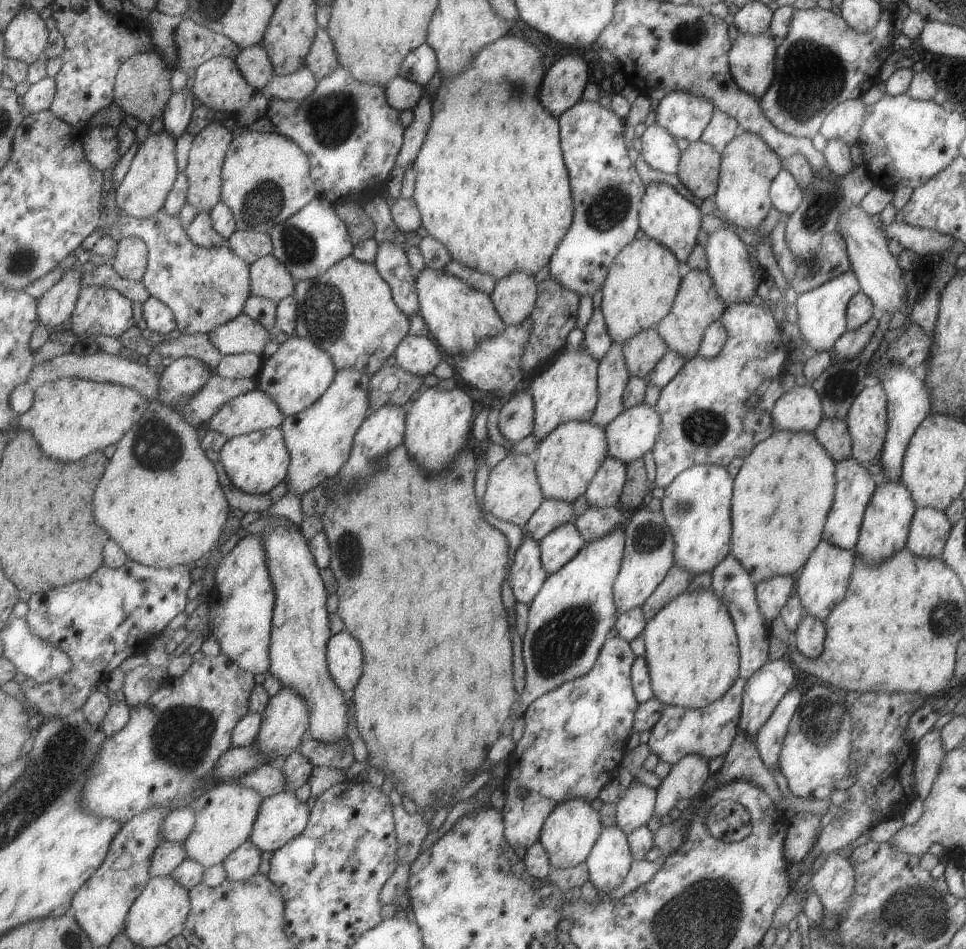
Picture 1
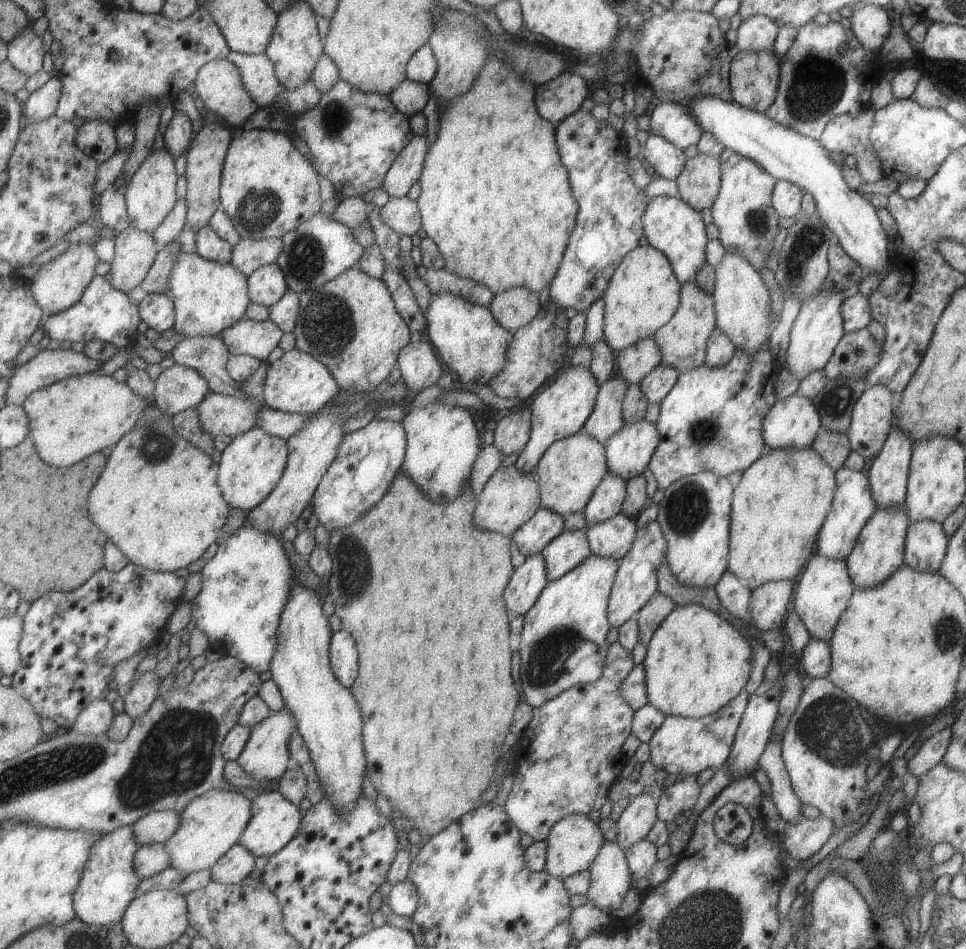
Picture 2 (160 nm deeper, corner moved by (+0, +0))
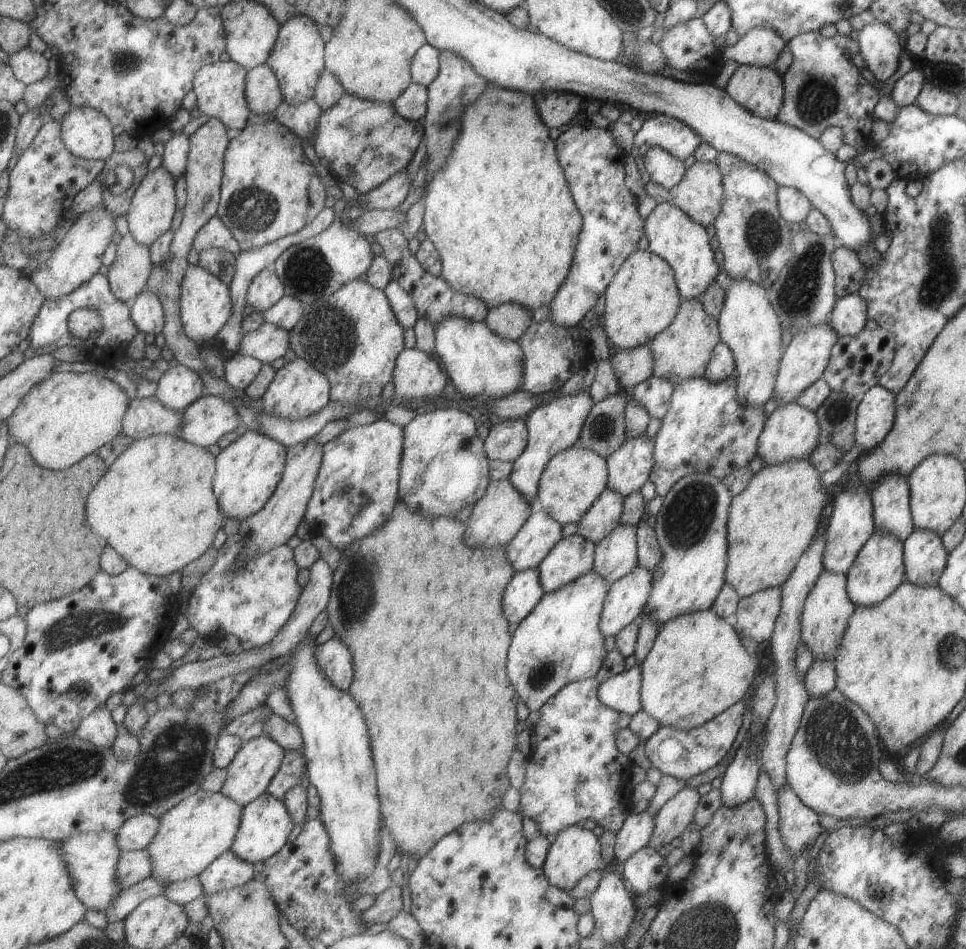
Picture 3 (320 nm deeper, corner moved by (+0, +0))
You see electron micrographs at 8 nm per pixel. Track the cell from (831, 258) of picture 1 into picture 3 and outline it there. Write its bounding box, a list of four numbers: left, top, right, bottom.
[831,245,864,299]

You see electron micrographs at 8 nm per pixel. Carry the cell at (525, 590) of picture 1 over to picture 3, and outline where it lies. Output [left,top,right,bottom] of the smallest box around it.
[501,568,543,623]

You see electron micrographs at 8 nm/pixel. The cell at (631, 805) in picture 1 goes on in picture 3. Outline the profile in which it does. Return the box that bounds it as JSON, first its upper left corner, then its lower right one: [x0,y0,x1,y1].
[614,810,654,863]

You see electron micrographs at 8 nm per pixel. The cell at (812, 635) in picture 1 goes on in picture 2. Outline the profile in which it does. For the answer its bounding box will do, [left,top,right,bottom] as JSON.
[800,636,831,678]

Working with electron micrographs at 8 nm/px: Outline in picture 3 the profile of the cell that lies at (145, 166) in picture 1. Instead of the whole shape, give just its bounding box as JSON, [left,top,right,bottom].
[128,166,177,247]

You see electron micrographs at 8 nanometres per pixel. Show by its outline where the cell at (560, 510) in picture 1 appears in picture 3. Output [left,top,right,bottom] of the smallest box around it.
[502,510,562,572]

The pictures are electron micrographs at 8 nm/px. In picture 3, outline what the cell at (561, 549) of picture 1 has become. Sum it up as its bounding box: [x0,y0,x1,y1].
[537,533,594,593]

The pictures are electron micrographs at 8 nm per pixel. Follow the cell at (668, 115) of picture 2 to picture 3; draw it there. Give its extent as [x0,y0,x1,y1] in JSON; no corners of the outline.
[633,114,701,161]

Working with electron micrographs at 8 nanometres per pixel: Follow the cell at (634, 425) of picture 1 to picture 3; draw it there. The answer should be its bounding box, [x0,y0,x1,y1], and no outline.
[606,434,654,498]

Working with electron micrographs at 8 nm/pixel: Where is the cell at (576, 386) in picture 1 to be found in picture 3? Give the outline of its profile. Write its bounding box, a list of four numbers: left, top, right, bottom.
[507,391,594,504]

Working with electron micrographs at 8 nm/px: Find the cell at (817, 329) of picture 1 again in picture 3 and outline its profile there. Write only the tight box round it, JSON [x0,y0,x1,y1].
[773,324,837,406]

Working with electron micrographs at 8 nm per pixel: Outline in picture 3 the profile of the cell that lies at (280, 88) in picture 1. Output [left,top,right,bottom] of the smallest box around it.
[275,98,321,141]

